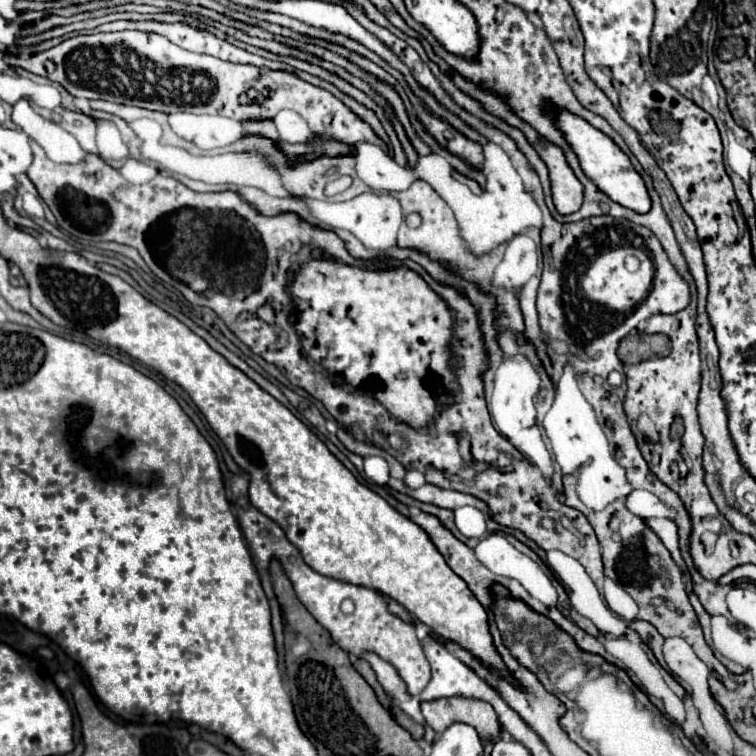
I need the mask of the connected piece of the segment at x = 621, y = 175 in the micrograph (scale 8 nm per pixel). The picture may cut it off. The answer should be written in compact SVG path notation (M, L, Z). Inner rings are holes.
M558 111L556 115L556 125L564 131L570 147L574 149L574 153L578 155L580 159L580 167L582 171L596 183L596 187L606 193L612 201L616 201L618 205L622 207L628 207L640 215L648 213L650 207L652 207L652 201L650 201L650 195L646 191L646 185L644 185L644 179L638 175L638 171L632 167L628 155L608 137L604 135L602 131L598 131L596 127L592 127L588 121L568 113L568 111Z

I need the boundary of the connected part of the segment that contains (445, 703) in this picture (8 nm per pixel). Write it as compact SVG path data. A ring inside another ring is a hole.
M442 697L434 701L420 701L420 709L426 723L438 733L460 721L472 725L482 741L500 737L496 711L486 701L474 697Z

